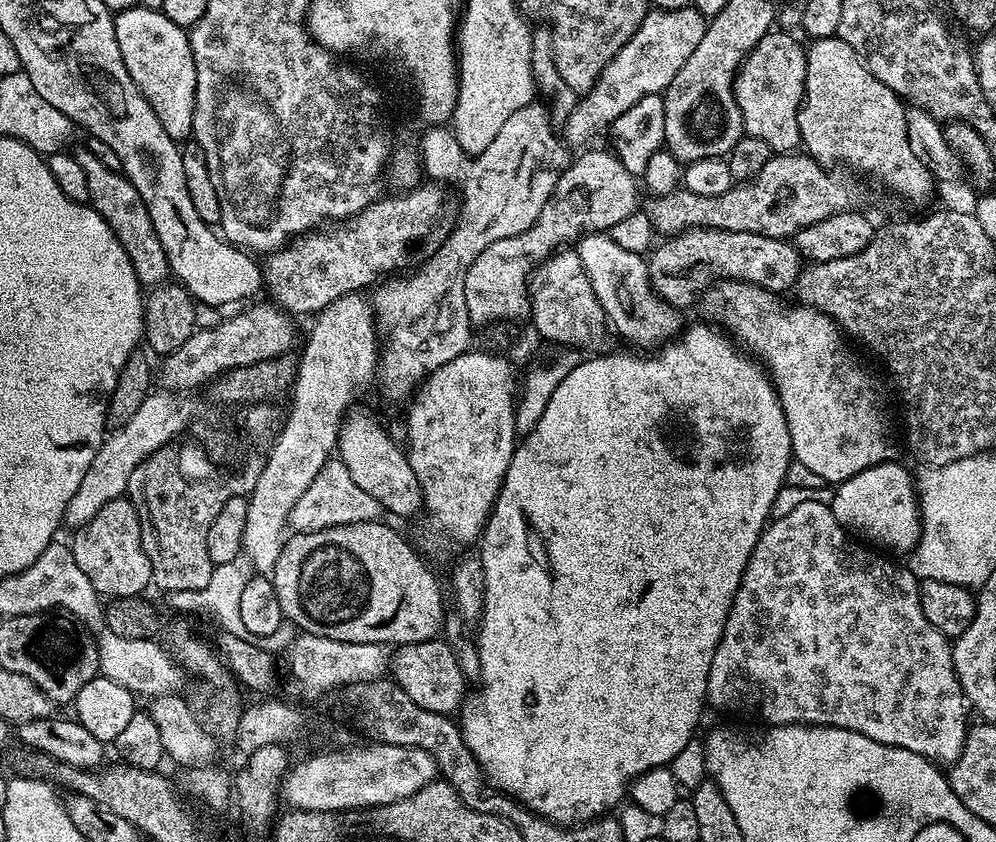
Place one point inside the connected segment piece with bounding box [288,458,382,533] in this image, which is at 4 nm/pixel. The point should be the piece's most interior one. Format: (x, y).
(333, 499)

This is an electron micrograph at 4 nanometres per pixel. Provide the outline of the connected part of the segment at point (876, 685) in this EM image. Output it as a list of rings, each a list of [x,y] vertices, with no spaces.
[[[804,500],[801,504],[794,505],[785,516],[778,516],[765,527],[764,533],[758,538],[750,554],[750,562],[742,574],[742,582],[734,594],[722,638],[714,650],[714,662],[710,662],[707,703],[716,708],[741,708],[744,712],[753,712],[754,715],[761,716],[764,719],[761,721],[768,726],[825,724],[854,730],[858,734],[866,734],[866,738],[874,738],[874,742],[879,744],[914,750],[937,765],[951,766],[958,754],[962,754],[964,739],[970,727],[969,713],[966,711],[964,692],[954,674],[952,644],[949,637],[943,636],[937,628],[930,626],[930,622],[926,622],[920,601],[920,581],[912,573],[911,567],[899,568],[894,561],[879,556],[884,554],[853,539],[840,525],[838,518],[834,518],[831,507],[825,501],[823,504],[820,500]]]

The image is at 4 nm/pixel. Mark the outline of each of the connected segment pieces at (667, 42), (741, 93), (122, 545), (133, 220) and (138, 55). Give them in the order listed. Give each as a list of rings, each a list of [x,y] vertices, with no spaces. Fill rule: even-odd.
[[[691,6],[649,11],[638,30],[618,50],[618,54],[602,70],[596,85],[577,99],[576,106],[562,124],[562,136],[569,145],[584,144],[600,131],[611,129],[612,124],[634,102],[647,96],[659,96],[674,82],[674,74],[686,66],[686,58],[694,54],[706,27],[706,16]]]
[[[769,30],[766,35],[761,38],[757,44],[752,47],[748,55],[744,57],[744,63],[736,69],[736,82],[733,84],[732,89],[736,95],[736,101],[740,107],[740,113],[744,119],[744,130],[745,133],[754,138],[762,138],[762,142],[766,142],[766,146],[772,148],[773,153],[776,154],[792,154],[801,147],[800,142],[800,131],[798,130],[798,114],[800,113],[800,106],[804,103],[804,83],[806,82],[806,58],[808,53],[806,51],[805,45],[802,43],[799,44],[794,37],[791,36],[788,32],[776,32],[777,30]]]
[[[121,498],[106,502],[90,522],[75,529],[70,547],[78,570],[90,578],[94,590],[104,598],[140,596],[152,584],[152,567],[146,550],[142,550],[142,534],[138,514],[132,501]]]
[[[87,146],[75,149],[74,155],[78,158],[82,170],[86,170],[86,182],[90,182],[91,207],[95,208],[98,214],[102,214],[110,230],[114,230],[114,234],[122,242],[141,285],[155,286],[165,283],[170,276],[168,255],[166,250],[162,250],[162,242],[158,240],[154,222],[150,222],[146,202],[142,202],[138,190],[134,190],[123,171],[106,166],[106,162],[96,157]]]
[[[133,6],[115,13],[116,37],[118,50],[122,50],[122,62],[126,62],[126,70],[132,81],[140,87],[140,93],[150,102],[154,114],[166,129],[166,134],[177,142],[184,142],[192,136],[194,122],[194,102],[196,101],[196,67],[192,57],[192,47],[188,41],[189,33],[178,27],[174,21],[164,16],[163,11],[155,8]]]

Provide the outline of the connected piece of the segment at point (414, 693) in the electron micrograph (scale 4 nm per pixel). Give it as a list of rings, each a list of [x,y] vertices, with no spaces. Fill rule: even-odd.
[[[437,638],[417,644],[399,645],[390,656],[390,676],[399,688],[406,690],[406,694],[410,694],[410,698],[414,698],[414,702],[418,702],[418,706],[422,706],[426,710],[452,714],[463,705],[466,699],[464,672],[460,669],[460,660],[456,657],[455,650],[450,645],[443,644],[442,641],[443,639]]]

